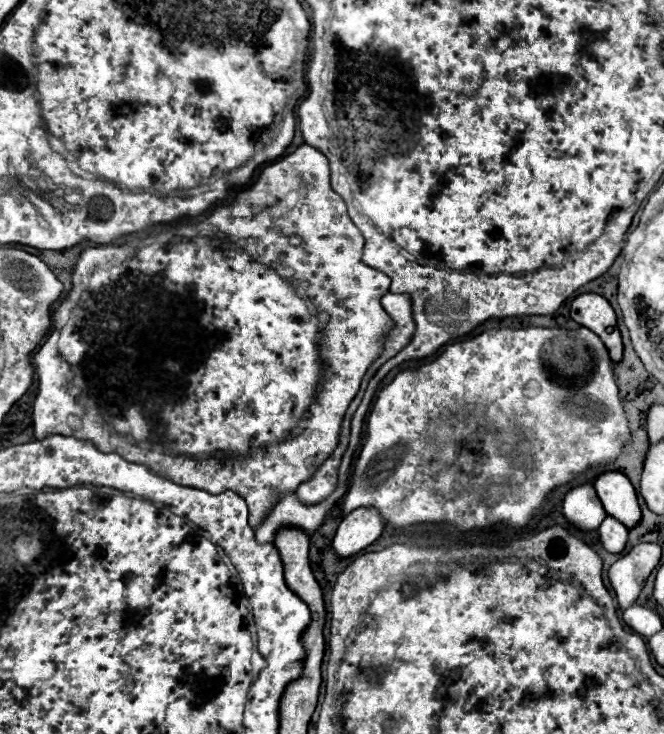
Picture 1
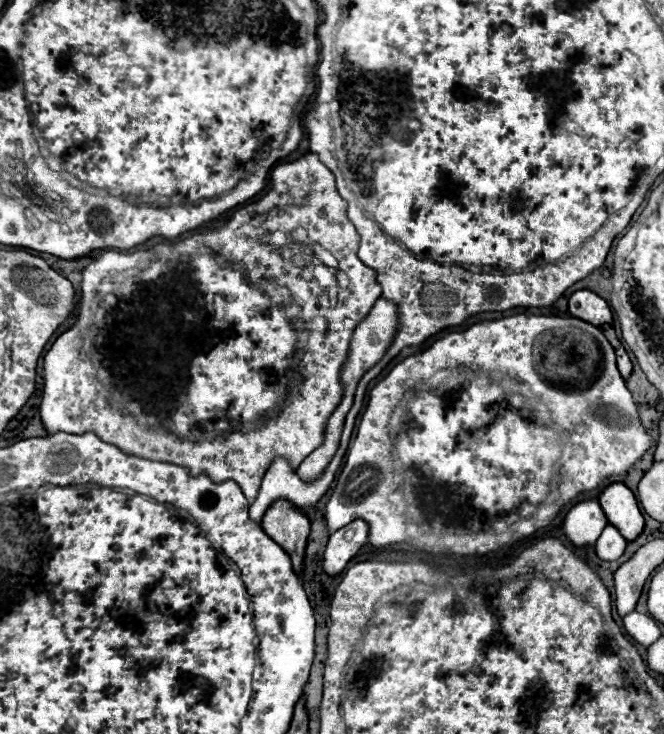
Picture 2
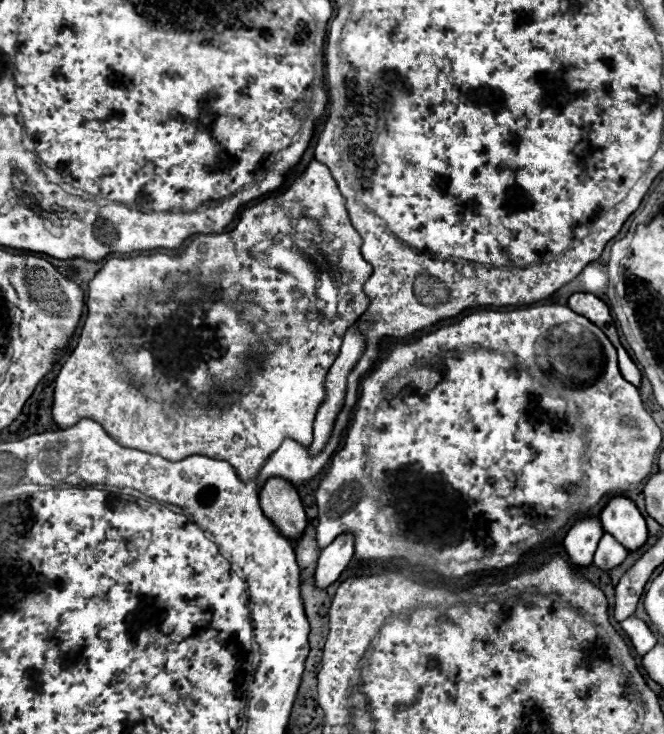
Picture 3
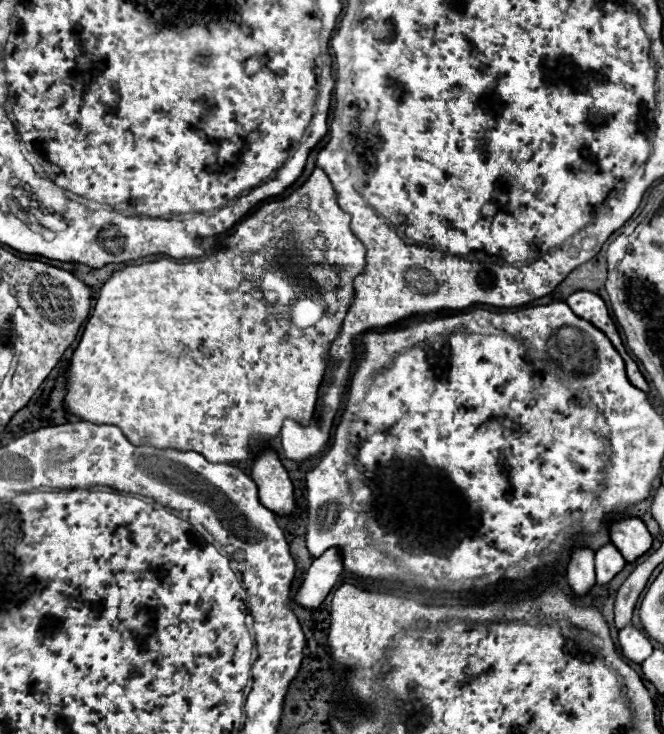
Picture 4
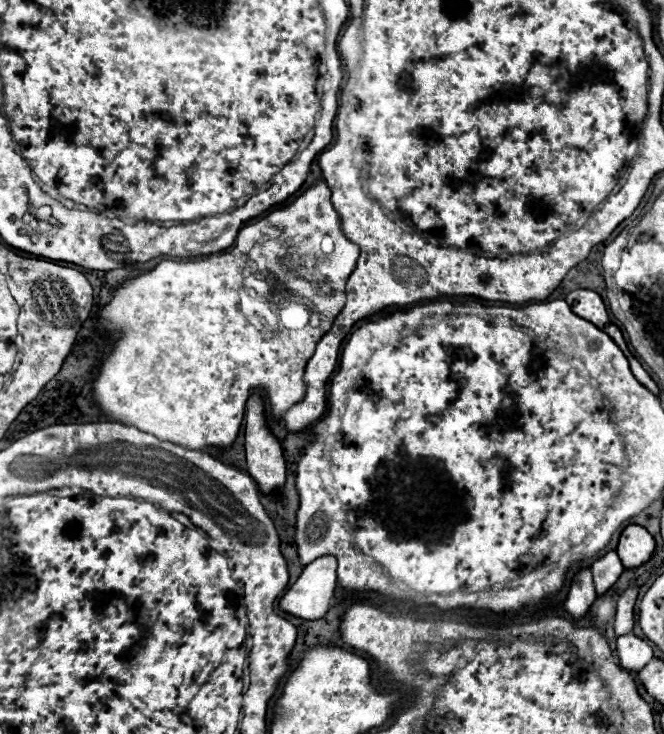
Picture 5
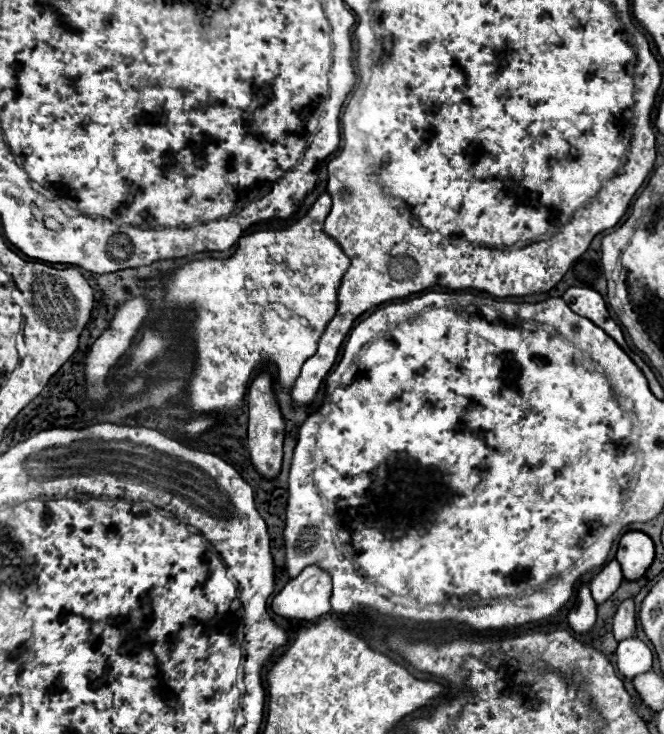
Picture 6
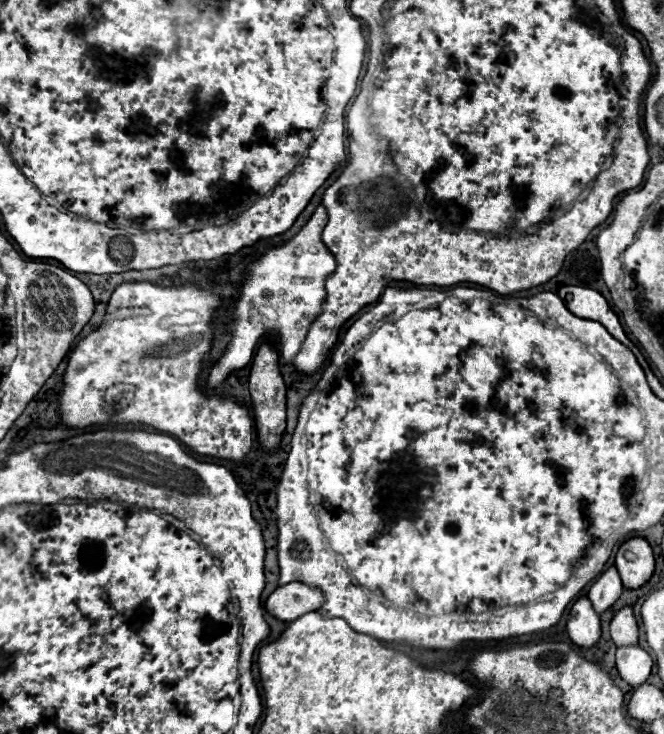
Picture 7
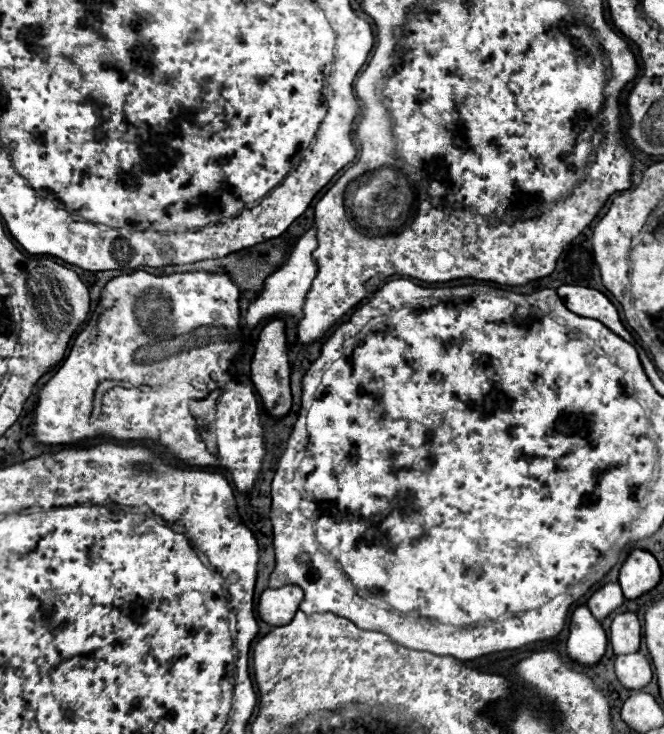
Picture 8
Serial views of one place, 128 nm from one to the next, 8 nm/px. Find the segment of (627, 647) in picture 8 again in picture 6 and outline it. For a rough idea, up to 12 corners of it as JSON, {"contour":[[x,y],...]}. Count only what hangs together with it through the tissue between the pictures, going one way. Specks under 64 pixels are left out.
{"contour":[[624,600],[614,616],[614,638],[634,636],[634,600]]}

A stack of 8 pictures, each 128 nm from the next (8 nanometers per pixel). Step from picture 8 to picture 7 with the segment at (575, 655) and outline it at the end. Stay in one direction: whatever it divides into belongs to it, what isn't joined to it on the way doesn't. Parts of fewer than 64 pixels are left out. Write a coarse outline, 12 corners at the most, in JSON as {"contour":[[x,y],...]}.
{"contour":[[588,598],[572,606],[566,630],[580,648],[600,640],[600,616]]}

